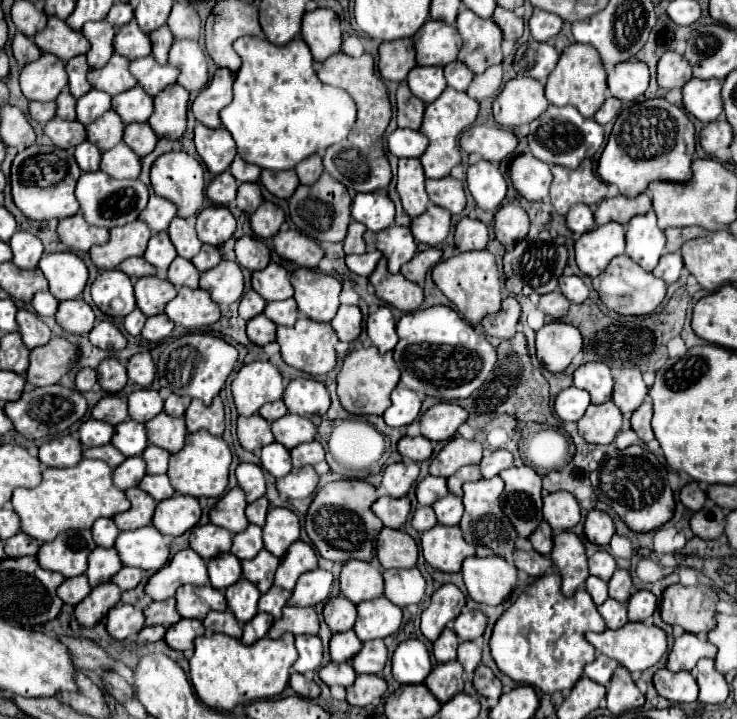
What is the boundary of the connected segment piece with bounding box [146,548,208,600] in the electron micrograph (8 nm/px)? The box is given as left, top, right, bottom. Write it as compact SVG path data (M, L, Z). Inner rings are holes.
M186 548L174 554L172 560L148 580L146 594L152 600L166 600L174 596L182 584L203 586L206 582L206 560L200 558L192 548Z

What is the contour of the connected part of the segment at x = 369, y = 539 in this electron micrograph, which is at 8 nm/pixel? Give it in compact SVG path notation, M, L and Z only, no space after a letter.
M338 480L320 488L306 514L306 534L322 558L346 564L350 558L372 562L376 556L376 538L384 528L382 520L370 510L378 492L364 480Z

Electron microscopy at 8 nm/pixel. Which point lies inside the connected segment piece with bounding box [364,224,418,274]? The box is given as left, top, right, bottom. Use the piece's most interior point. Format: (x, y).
(396, 243)

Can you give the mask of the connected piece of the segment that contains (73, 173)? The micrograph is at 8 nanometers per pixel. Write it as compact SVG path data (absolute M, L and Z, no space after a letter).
M32 144L16 154L12 162L12 196L14 204L30 220L52 220L68 218L80 210L74 196L76 182L82 170L76 164L72 152L52 146L52 144Z

